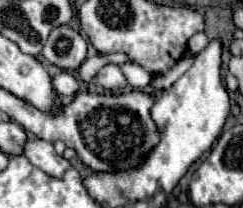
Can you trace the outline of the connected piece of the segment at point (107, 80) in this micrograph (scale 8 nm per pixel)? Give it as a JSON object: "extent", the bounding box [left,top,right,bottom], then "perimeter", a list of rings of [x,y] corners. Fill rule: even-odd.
{"extent":[97,65,129,91],"perimeter":[[[105,65],[97,73],[97,81],[99,81],[99,85],[103,89],[109,89],[109,91],[117,91],[117,89],[127,89],[129,87],[123,71],[117,65]]]}

